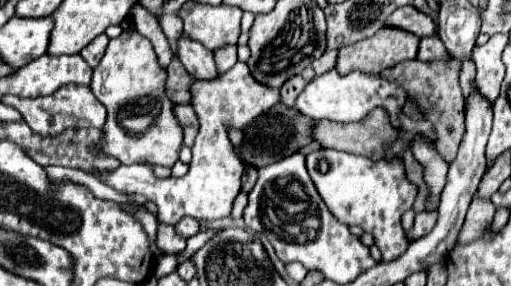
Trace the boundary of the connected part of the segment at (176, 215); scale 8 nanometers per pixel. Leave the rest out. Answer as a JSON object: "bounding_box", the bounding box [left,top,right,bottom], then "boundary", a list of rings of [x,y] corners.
{"bounding_box":[100,63,280,225],"boundary":[[[236,63],[228,73],[214,79],[214,87],[206,87],[202,81],[194,81],[190,85],[194,113],[198,113],[198,135],[192,145],[194,157],[190,169],[184,177],[168,177],[158,179],[148,165],[122,165],[112,173],[100,175],[100,181],[112,185],[116,191],[146,195],[158,207],[158,217],[162,223],[176,225],[182,217],[194,217],[198,221],[214,221],[228,217],[232,211],[232,201],[240,193],[240,177],[244,173],[244,165],[240,165],[238,157],[234,157],[232,143],[226,133],[226,125],[236,129],[244,129],[256,117],[266,113],[272,105],[280,101],[278,89],[260,85],[250,77],[246,63]]]}

